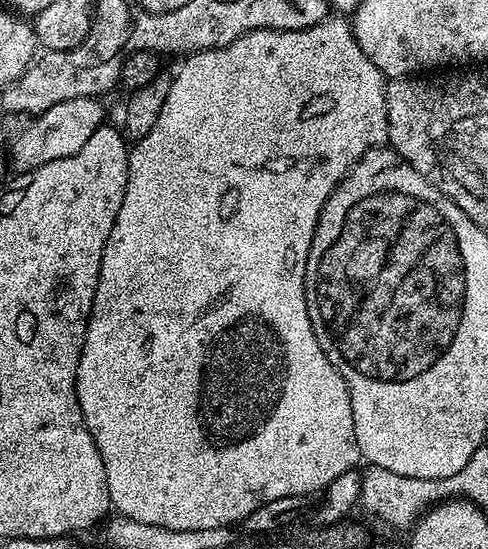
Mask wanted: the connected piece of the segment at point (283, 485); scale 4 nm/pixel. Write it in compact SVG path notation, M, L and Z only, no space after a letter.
M329 16L319 26L311 26L305 30L252 30L234 40L229 46L214 48L213 50L199 50L196 54L189 54L183 59L180 71L175 71L170 92L166 96L166 104L162 104L162 113L159 114L154 128L149 134L142 136L140 142L131 147L128 155L128 179L126 192L122 196L122 208L118 208L118 216L114 220L114 228L106 240L106 248L102 252L102 264L98 272L98 282L92 301L92 311L88 317L86 336L82 344L82 352L76 369L76 399L84 417L86 428L102 456L102 464L106 468L106 484L110 488L112 510L121 518L138 520L142 524L161 526L170 530L201 530L202 528L218 528L243 523L244 518L250 516L264 502L276 500L282 496L302 494L312 496L315 490L323 491L326 486L338 476L353 469L361 461L360 449L354 436L354 412L350 408L350 392L346 380L326 360L326 354L318 344L318 336L314 336L314 328L310 324L310 316L306 312L306 292L304 291L304 273L306 272L306 256L310 252L310 244L314 236L314 228L320 219L322 208L326 200L334 192L334 188L348 170L368 150L375 150L383 146L388 140L388 121L386 120L386 79L382 71L374 68L370 60L366 60L366 52L358 48L356 38L352 35L352 27L335 16Z

